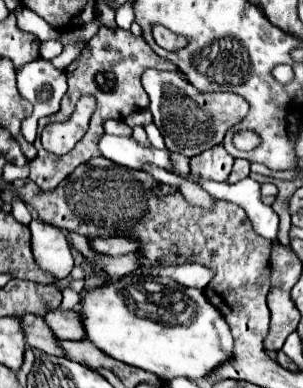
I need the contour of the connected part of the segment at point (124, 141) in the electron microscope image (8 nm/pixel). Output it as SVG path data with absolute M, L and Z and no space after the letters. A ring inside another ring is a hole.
M104 135L100 139L100 153L112 163L128 167L128 169L140 169L142 163L154 163L162 169L170 167L170 155L166 149L164 151L154 147L144 149L132 137Z

